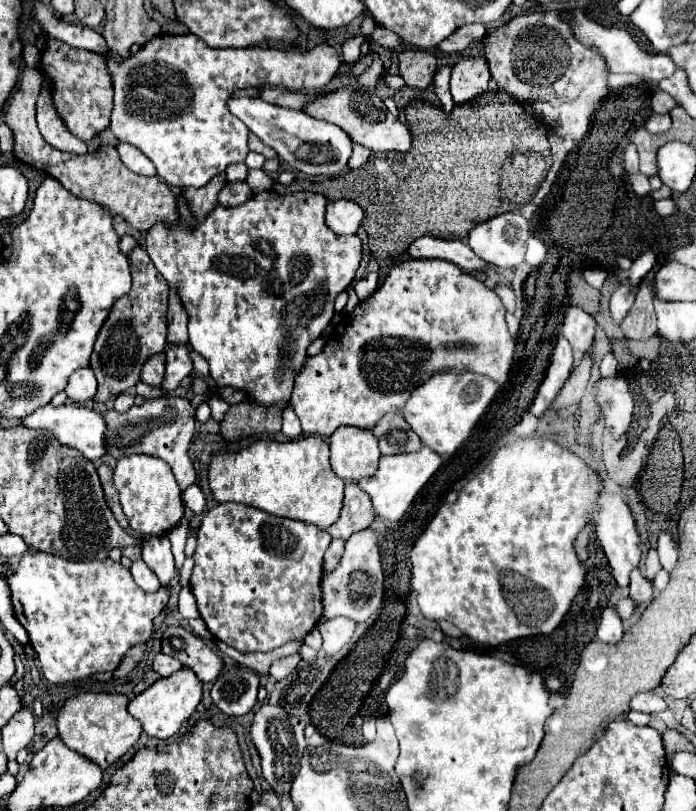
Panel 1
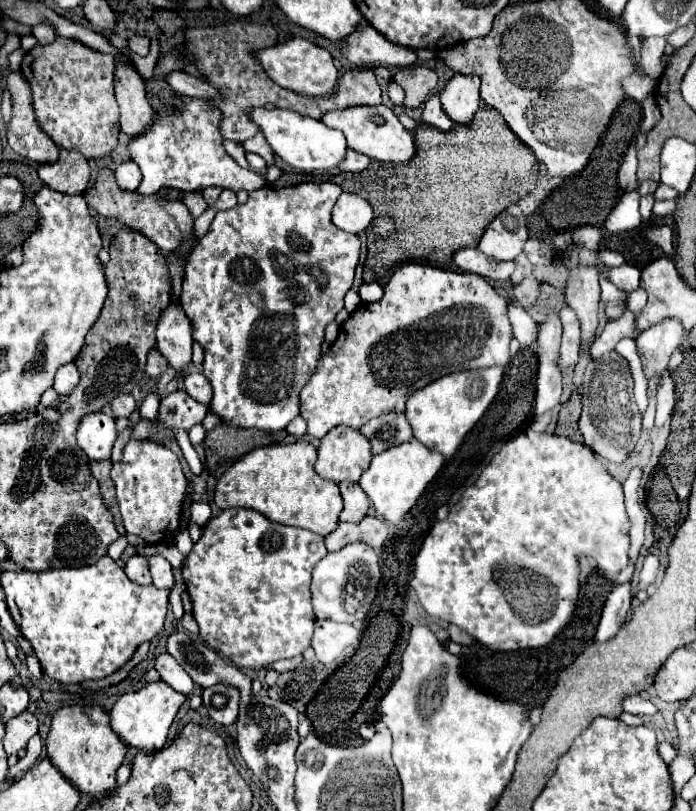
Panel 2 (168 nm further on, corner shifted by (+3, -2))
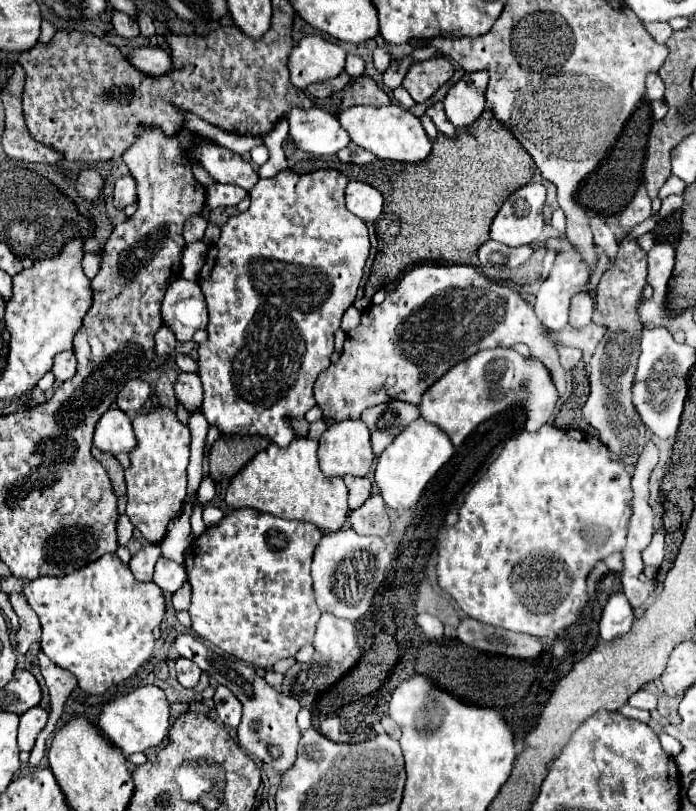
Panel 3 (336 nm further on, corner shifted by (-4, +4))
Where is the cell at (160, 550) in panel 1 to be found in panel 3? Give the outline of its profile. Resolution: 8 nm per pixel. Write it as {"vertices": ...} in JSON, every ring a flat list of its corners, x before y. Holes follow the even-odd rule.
{"vertices":[[159,558,159,562,155,564,155,576,153,576,153,582,163,590,163,592,177,592,183,582,187,580,187,572,183,566,179,566,177,562,173,560,167,560,167,558]]}

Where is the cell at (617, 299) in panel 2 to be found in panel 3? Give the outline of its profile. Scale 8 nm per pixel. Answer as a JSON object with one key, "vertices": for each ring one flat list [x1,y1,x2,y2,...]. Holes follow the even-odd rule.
{"vertices":[[595,216,589,218,589,224,591,224,593,236,595,236,595,244,605,250,605,254,609,256,609,264,615,262,615,254,617,254,617,250,619,250,619,244,617,244,617,240,615,240,615,234,609,230,609,226,607,226,603,220,599,220,599,218,595,218]]}

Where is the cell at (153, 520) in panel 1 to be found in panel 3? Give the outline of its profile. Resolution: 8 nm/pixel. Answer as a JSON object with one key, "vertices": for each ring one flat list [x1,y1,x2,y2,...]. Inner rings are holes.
{"vertices":[[155,408,133,420,137,438,135,450,129,452,131,466,125,470,127,482,127,516,131,524,151,544,159,544,167,534,167,524,181,514,187,496,187,464,191,434,177,416,167,408]]}

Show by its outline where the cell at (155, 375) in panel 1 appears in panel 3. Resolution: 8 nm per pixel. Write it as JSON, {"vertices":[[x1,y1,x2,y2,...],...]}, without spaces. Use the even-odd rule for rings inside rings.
{"vertices":[[161,326,159,332,155,334,155,354,157,356,169,356,175,350,175,336,171,334,171,330,167,326]]}

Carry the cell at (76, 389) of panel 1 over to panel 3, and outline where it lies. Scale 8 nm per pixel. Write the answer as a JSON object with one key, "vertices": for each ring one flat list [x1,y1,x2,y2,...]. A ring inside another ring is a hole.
{"vertices":[[63,352,63,354,57,354,55,356,55,364,53,364,53,374,59,382,67,382,75,376,75,370,77,370,77,358,75,358,75,352]]}

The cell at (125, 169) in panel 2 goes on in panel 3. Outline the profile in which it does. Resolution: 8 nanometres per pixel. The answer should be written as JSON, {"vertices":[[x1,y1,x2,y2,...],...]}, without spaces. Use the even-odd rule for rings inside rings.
{"vertices":[[123,176,123,178,119,178,117,184,115,184,113,194,115,194,115,206,117,206,117,208,125,208,127,204,135,202,135,200,137,200,135,178,131,178,131,176]]}

